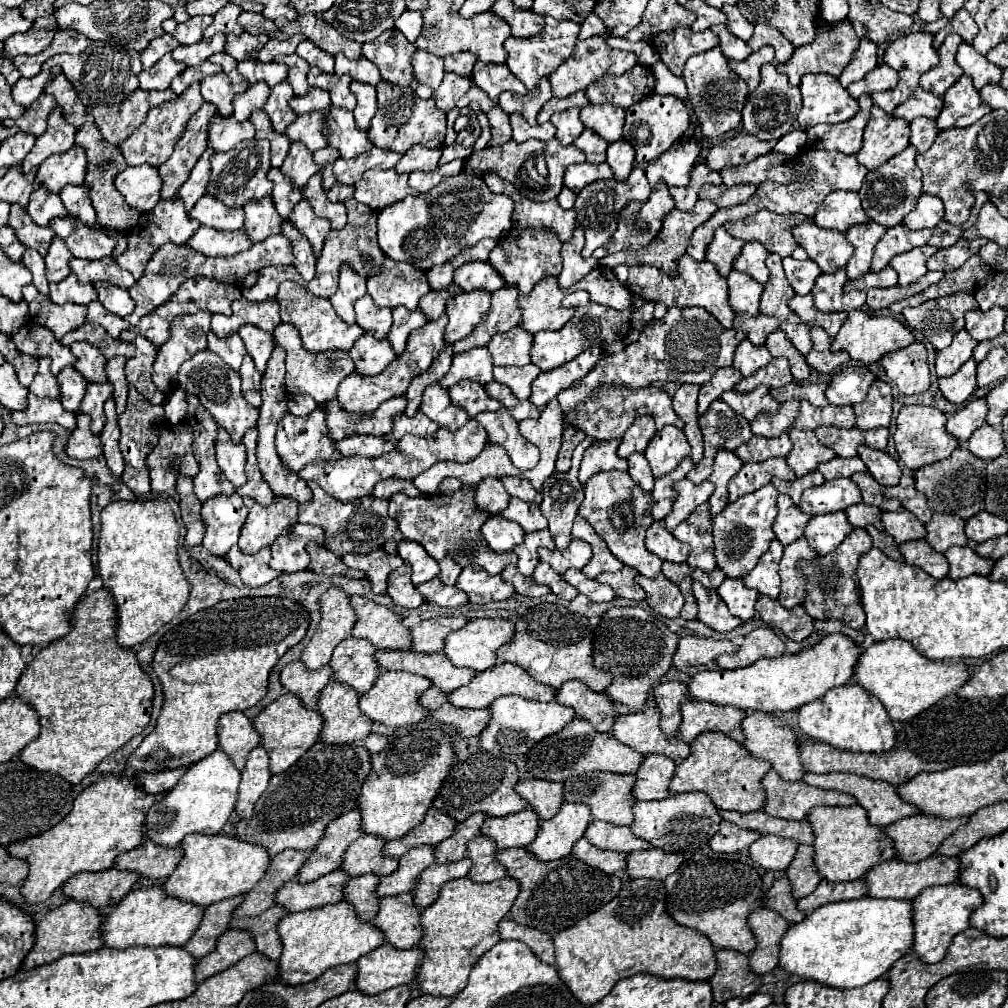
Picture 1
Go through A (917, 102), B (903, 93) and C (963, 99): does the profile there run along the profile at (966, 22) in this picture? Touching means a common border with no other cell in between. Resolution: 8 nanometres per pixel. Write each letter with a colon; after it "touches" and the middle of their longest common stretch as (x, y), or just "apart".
A: apart
B: touches (932, 43)
C: apart

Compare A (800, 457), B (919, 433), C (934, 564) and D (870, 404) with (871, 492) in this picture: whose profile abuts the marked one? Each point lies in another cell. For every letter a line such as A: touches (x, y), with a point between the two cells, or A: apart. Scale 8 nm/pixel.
A: apart
B: apart
C: apart
D: apart

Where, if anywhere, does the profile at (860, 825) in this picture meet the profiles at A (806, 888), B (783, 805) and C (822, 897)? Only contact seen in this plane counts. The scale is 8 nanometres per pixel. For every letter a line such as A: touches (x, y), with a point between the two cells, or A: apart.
A: touches (814, 864)
B: touches (828, 806)
C: touches (841, 881)

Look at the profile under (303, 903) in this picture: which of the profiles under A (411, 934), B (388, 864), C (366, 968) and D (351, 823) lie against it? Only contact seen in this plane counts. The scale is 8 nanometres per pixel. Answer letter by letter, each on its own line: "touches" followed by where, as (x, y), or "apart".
A: apart
B: touches (344, 873)
C: apart
D: touches (315, 879)

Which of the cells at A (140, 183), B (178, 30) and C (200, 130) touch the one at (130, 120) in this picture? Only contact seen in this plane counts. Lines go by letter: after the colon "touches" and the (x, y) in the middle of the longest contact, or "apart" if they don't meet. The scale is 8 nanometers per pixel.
A: apart
B: apart
C: apart

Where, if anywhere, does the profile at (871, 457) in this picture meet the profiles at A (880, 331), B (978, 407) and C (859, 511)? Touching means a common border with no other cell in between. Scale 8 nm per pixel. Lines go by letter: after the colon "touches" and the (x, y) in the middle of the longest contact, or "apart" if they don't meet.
A: apart
B: apart
C: apart

